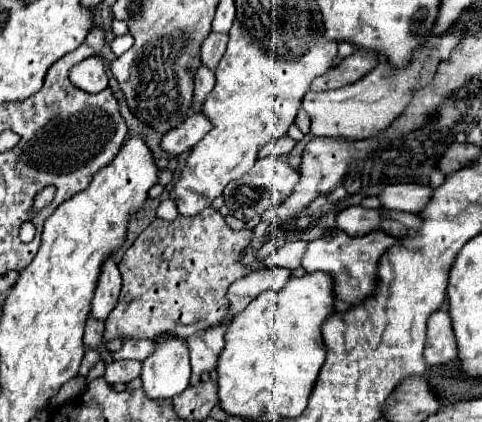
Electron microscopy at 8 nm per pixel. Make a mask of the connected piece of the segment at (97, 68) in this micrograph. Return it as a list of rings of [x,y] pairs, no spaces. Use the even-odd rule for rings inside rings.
[[[90,56],[86,60],[82,60],[80,64],[76,64],[70,70],[70,82],[72,86],[90,92],[90,94],[98,94],[102,90],[106,90],[108,86],[108,76],[104,72],[104,62],[98,56]]]

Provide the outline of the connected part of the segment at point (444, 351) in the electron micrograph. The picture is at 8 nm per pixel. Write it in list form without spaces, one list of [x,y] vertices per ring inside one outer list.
[[[436,310],[428,318],[428,338],[426,338],[424,358],[430,366],[446,364],[456,358],[452,322],[446,310]]]

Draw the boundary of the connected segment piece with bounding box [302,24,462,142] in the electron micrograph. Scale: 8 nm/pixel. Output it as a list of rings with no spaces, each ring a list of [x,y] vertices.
[[[462,24],[454,26],[452,32],[444,36],[432,36],[426,42],[426,46],[414,52],[414,60],[404,70],[392,70],[386,62],[380,62],[364,78],[360,78],[358,82],[350,86],[344,86],[342,90],[328,90],[328,92],[318,92],[318,94],[306,92],[302,100],[302,108],[308,112],[312,120],[310,134],[324,136],[324,138],[346,138],[348,142],[376,136],[380,130],[390,126],[394,118],[402,114],[402,110],[412,98],[412,92],[430,82],[438,62],[446,58],[446,54],[450,54],[450,50],[454,48],[460,28]]]

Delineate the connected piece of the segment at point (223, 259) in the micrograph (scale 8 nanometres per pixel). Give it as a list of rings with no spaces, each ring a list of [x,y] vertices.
[[[212,206],[202,210],[198,218],[178,216],[172,222],[154,218],[118,264],[122,290],[116,308],[106,318],[104,340],[154,340],[162,334],[174,334],[186,340],[194,332],[226,320],[228,286],[260,268],[240,264],[242,250],[250,244],[250,238],[252,230],[228,228],[222,214]]]

